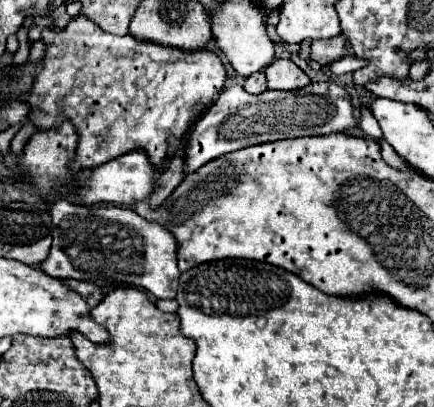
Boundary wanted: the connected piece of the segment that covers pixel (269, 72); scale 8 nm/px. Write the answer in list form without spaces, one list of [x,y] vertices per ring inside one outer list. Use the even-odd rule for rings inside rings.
[[[288,59],[272,61],[264,69],[264,73],[266,73],[266,79],[268,79],[268,89],[290,91],[290,89],[300,89],[300,87],[310,85],[308,75]]]

